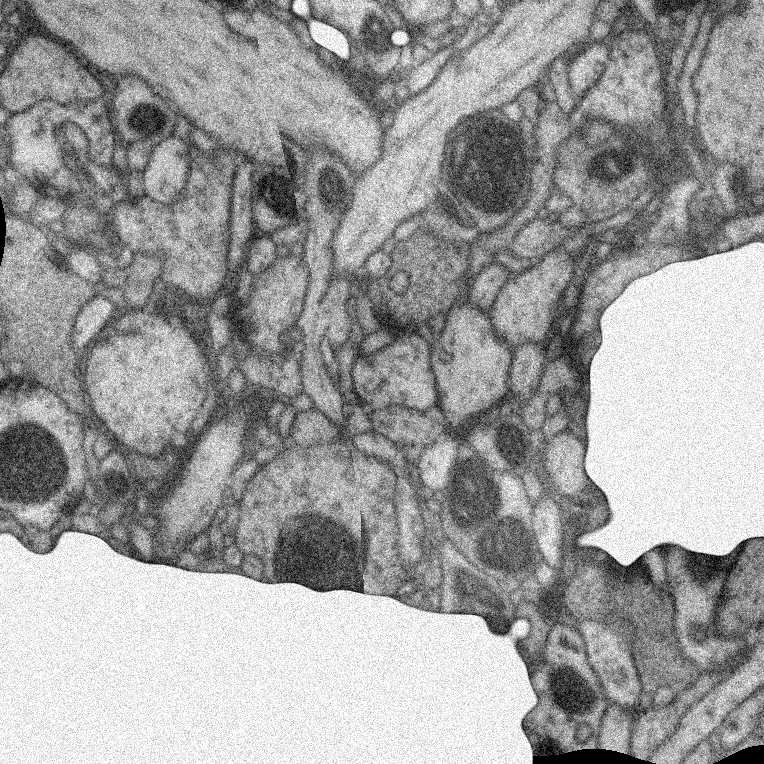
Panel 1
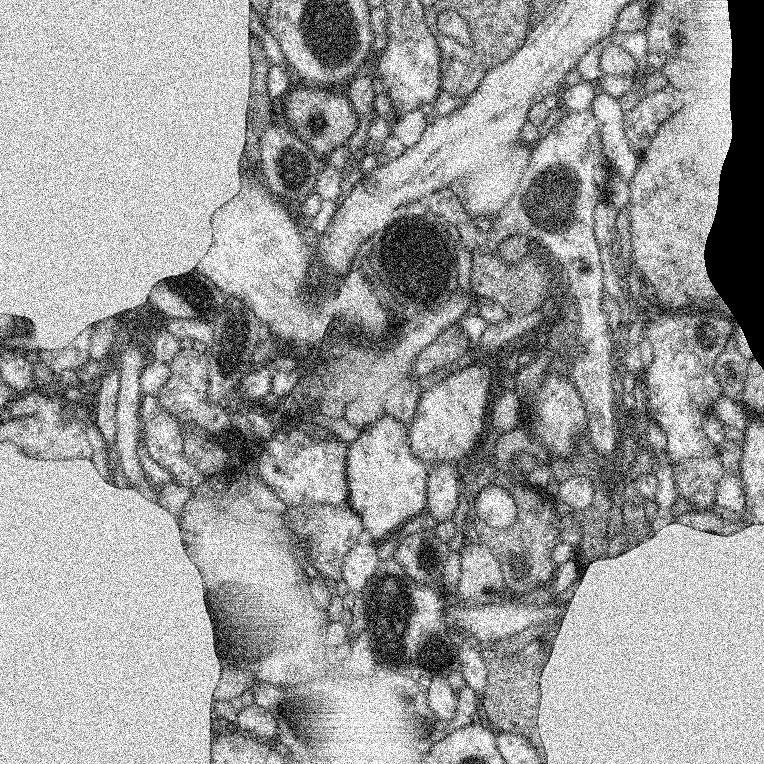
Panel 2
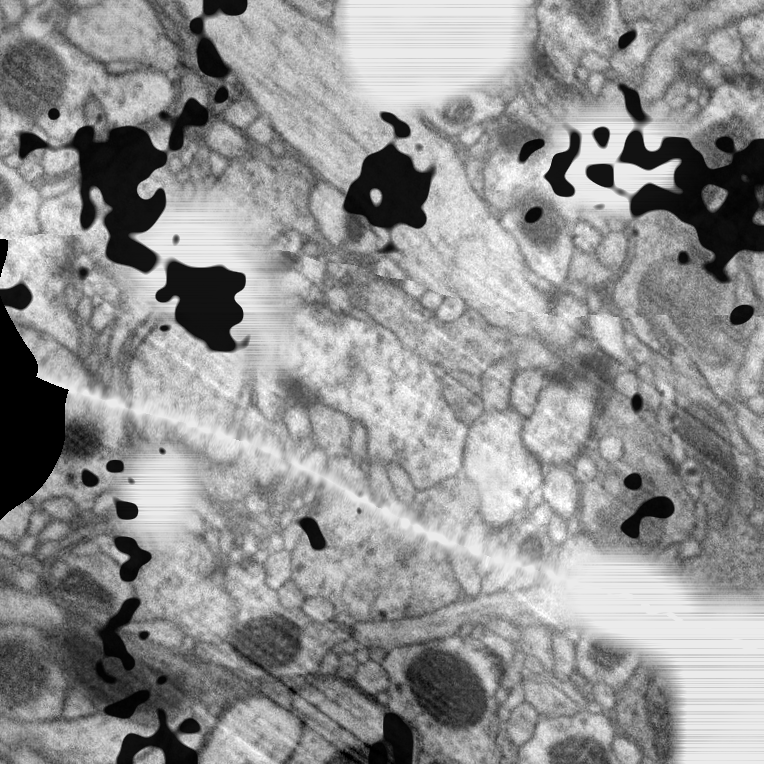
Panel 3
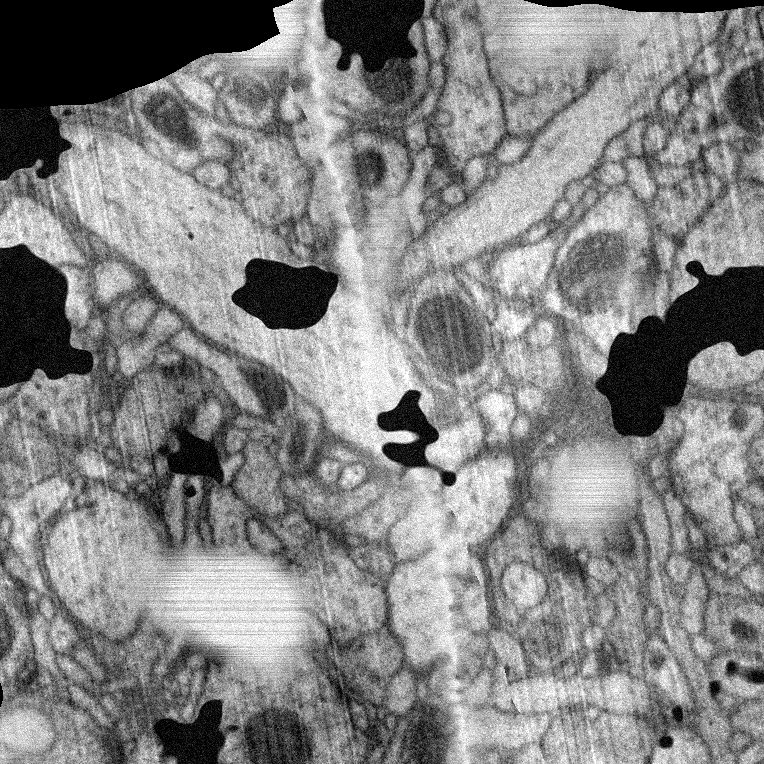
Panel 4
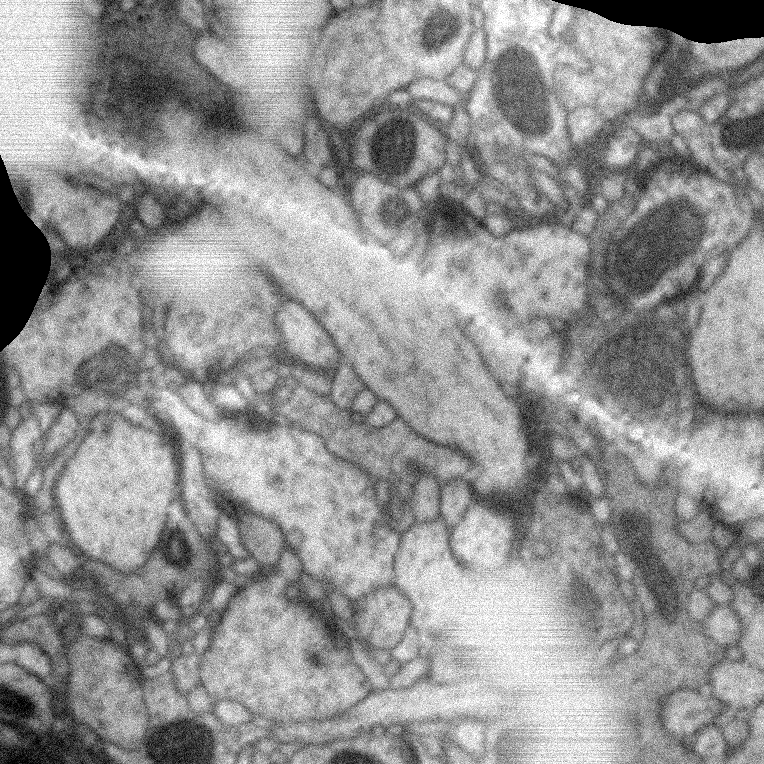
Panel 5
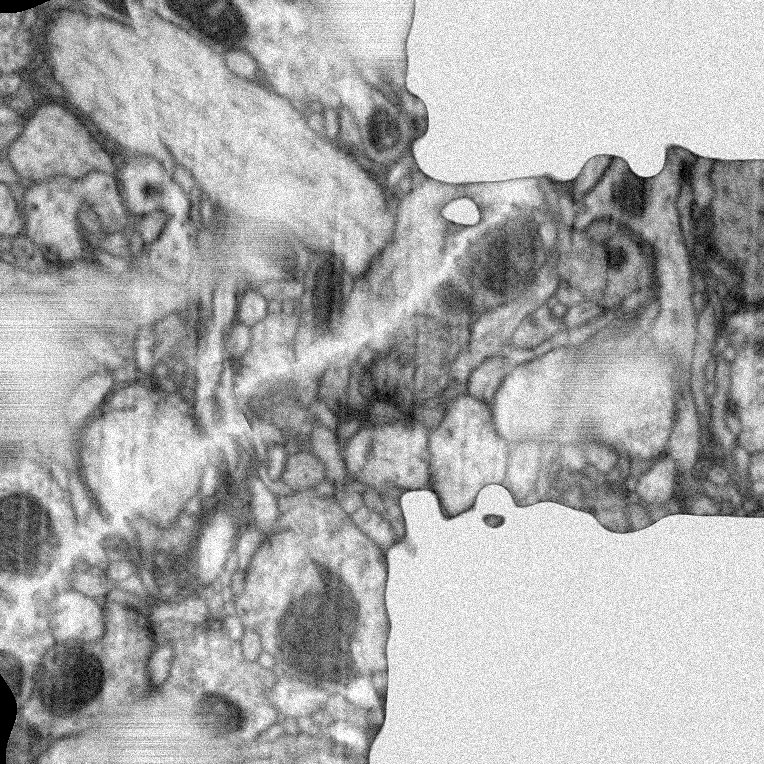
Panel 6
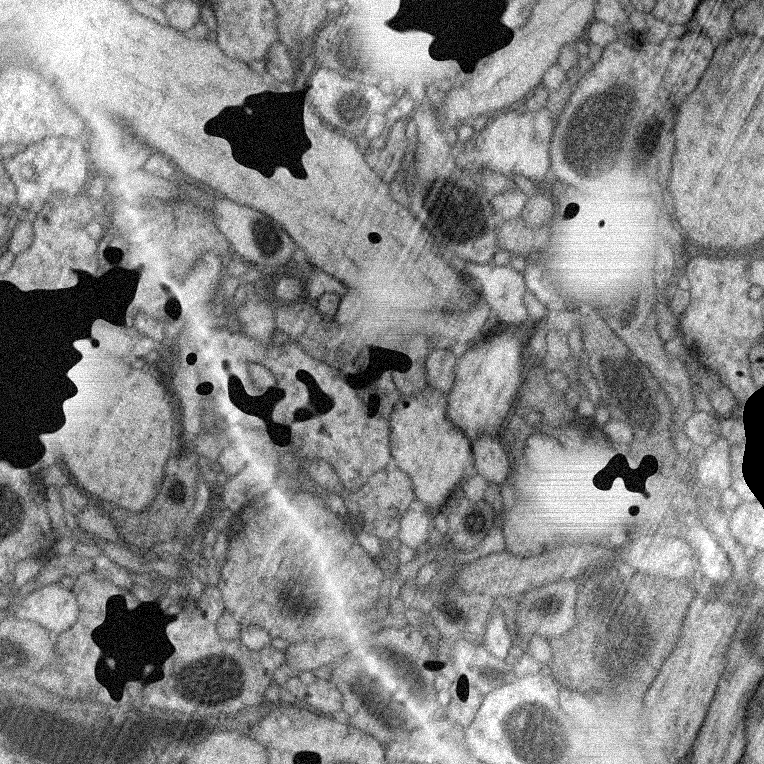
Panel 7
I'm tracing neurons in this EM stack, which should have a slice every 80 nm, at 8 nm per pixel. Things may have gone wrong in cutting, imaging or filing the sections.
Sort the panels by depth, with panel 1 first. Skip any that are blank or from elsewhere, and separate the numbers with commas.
1, 6, 2, 4, 7, 3, 5

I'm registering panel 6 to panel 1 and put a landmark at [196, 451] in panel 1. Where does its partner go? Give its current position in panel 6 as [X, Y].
[199, 518]

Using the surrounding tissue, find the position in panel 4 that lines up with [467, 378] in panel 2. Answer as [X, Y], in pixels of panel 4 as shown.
[496, 454]

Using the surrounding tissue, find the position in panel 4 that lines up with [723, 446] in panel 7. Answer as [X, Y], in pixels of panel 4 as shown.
[704, 590]

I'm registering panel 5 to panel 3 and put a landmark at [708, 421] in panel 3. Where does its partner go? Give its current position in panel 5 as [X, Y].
[637, 519]

